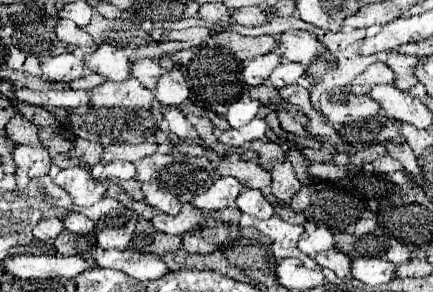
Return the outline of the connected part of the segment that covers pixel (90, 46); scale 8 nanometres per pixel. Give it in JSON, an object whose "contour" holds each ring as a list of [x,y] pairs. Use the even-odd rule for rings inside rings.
{"contour":[[[60,19],[60,21],[56,23],[54,31],[56,31],[56,35],[58,35],[60,41],[72,43],[72,45],[80,47],[80,51],[82,51],[84,55],[92,55],[92,51],[96,51],[96,47],[98,47],[98,43],[96,43],[84,29],[80,29],[80,25],[76,25],[76,23],[72,23],[72,21],[62,21],[62,19]]]}

